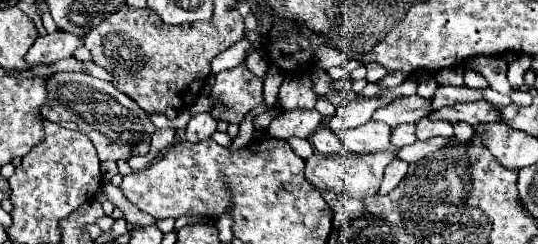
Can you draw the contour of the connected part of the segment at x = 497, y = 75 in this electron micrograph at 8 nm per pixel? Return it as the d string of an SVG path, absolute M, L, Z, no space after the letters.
M475 57L465 61L465 67L481 73L489 81L491 89L503 95L511 93L511 85L507 81L507 61L503 57Z

